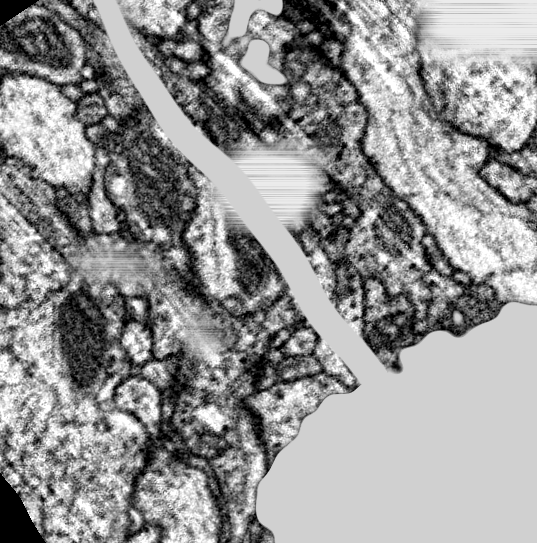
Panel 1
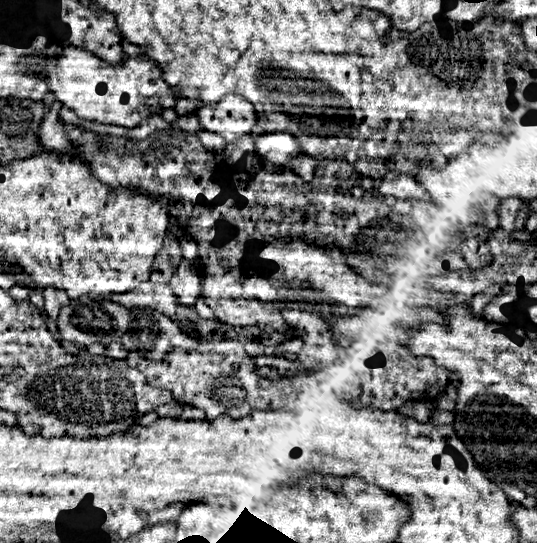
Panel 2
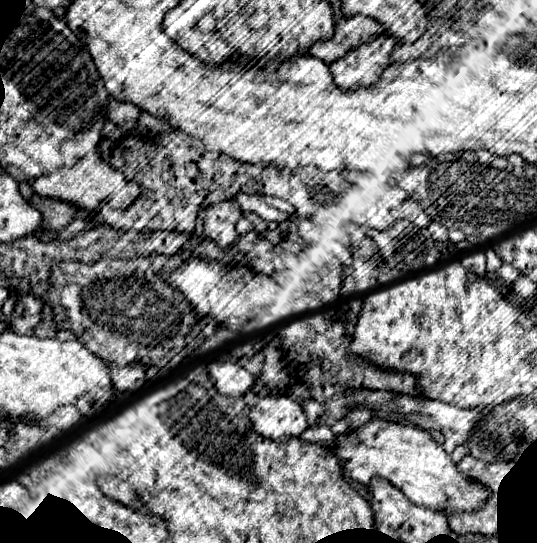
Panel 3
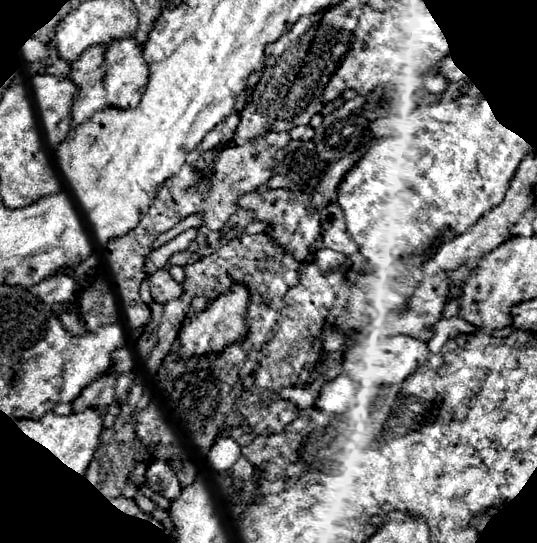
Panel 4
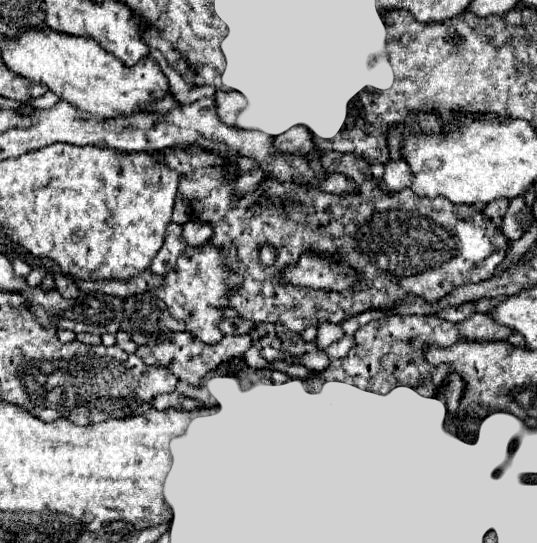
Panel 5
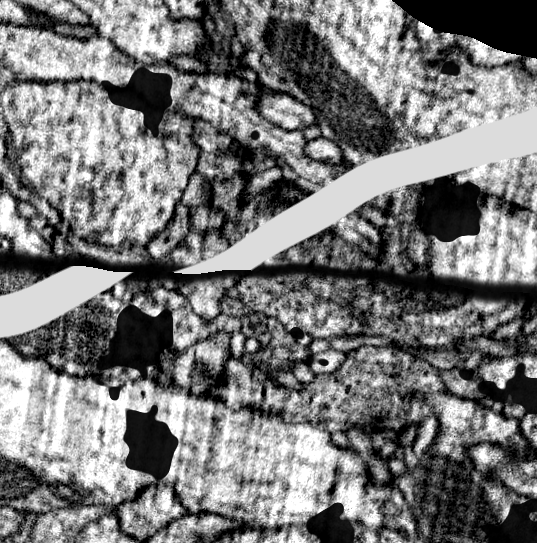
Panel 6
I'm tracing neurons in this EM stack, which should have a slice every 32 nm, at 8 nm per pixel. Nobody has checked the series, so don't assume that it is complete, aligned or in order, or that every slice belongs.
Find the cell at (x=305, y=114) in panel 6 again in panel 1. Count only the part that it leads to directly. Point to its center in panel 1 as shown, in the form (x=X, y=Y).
(x=141, y=395)

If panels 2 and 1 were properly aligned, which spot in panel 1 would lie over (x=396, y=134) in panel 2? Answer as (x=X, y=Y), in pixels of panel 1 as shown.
(x=62, y=248)

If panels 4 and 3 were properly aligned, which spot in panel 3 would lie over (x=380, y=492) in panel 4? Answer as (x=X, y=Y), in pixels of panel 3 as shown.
(x=161, y=486)

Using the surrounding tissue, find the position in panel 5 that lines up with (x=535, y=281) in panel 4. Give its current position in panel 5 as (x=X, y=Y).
(x=94, y=63)

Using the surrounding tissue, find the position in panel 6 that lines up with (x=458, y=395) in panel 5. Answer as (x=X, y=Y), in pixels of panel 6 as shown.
(x=425, y=439)

